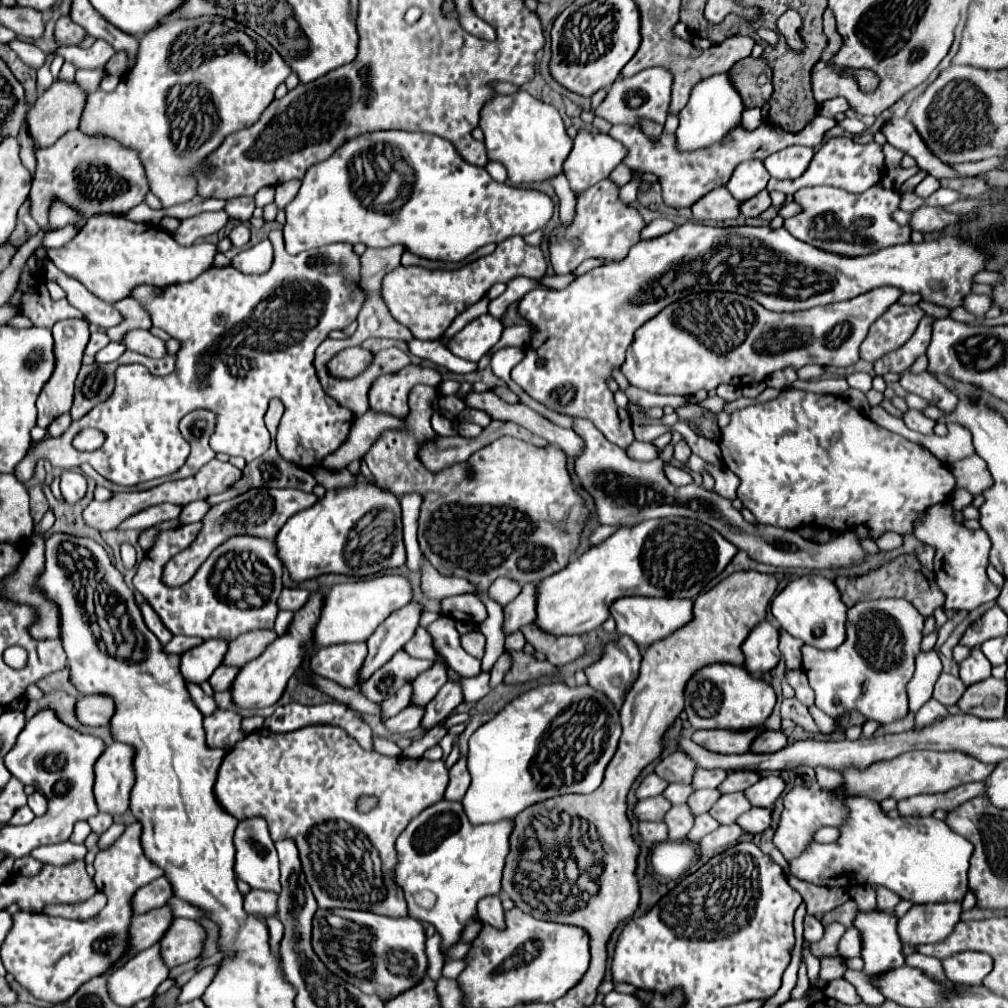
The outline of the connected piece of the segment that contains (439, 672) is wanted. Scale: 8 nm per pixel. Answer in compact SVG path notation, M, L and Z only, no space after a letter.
M435 662L433 668L423 672L413 682L413 702L411 704L429 704L439 688L449 680L447 676L447 664Z

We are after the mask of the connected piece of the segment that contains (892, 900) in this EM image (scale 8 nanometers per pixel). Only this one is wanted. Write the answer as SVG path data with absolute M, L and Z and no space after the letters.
M877 888L877 906L881 910L891 910L897 904L899 904L897 896L893 896L891 892L885 892L885 888Z

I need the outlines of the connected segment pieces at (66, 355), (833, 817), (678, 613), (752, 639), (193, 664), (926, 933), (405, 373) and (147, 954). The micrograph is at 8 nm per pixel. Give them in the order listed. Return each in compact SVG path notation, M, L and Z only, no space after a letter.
M71 318L71 320L61 320L51 328L53 334L53 352L55 352L55 370L49 378L49 382L43 386L39 398L37 398L37 426L47 428L61 412L69 412L73 404L73 382L77 378L77 372L81 368L81 358L83 350L89 342L89 322L81 318Z
M795 786L785 798L783 798L785 810L781 814L779 826L773 836L775 848L785 856L785 860L793 860L793 856L801 854L801 848L813 840L813 832L821 826L837 826L841 820L845 820L845 808L835 796L829 796L827 792L821 792L817 786L815 788L803 788Z
M629 596L621 598L613 604L611 616L617 622L617 632L627 634L639 648L647 648L653 642L659 642L671 636L675 630L683 628L689 620L693 620L693 600L679 598L645 598L645 596Z
M767 620L757 624L757 628L753 628L753 632L747 636L743 652L745 652L745 668L751 674L763 674L777 666L777 662L781 660L781 652L777 648L779 636L781 630L769 624Z
M205 640L203 644L187 650L181 656L181 674L185 680L193 680L195 684L201 684L209 680L209 676L215 672L215 668L223 662L227 654L229 642L227 640Z
M925 904L911 910L897 922L903 956L915 954L917 946L945 940L961 916L961 904Z
M409 364L401 372L379 376L373 382L369 392L369 406L379 412L389 412L391 416L405 416L407 412L407 394L415 384L437 386L441 382L441 374L433 368L421 368Z
M157 942L157 944L141 950L139 954L135 954L127 964L123 964L119 970L115 970L109 976L109 994L121 1006L135 1006L139 1000L153 996L155 990L159 988L159 984L165 982L167 978L169 978L169 966L163 962L161 944Z

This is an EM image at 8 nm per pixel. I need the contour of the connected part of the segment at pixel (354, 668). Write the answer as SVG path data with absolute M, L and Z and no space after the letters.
M337 644L319 648L309 660L309 668L313 674L333 680L343 688L355 688L365 656L367 644Z

